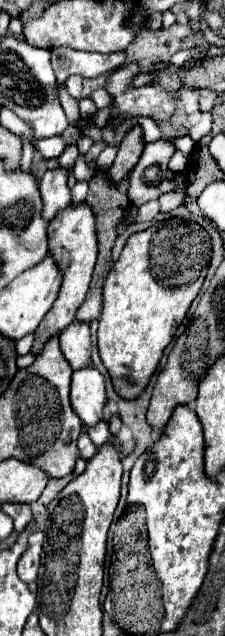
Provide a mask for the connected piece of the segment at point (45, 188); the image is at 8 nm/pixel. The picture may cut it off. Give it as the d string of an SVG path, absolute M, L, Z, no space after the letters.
M47 170L39 182L39 190L43 196L43 218L53 220L63 208L71 202L71 192L67 186L67 170Z

